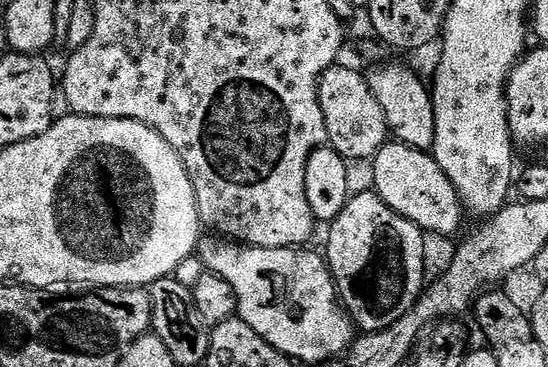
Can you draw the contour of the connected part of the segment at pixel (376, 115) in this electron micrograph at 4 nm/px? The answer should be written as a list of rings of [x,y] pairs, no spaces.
[[[343,64],[327,70],[320,84],[320,103],[324,109],[328,142],[345,160],[375,159],[376,153],[389,145],[390,131],[386,116],[382,112],[382,104],[378,104],[363,73],[360,75],[356,70],[347,70]]]

